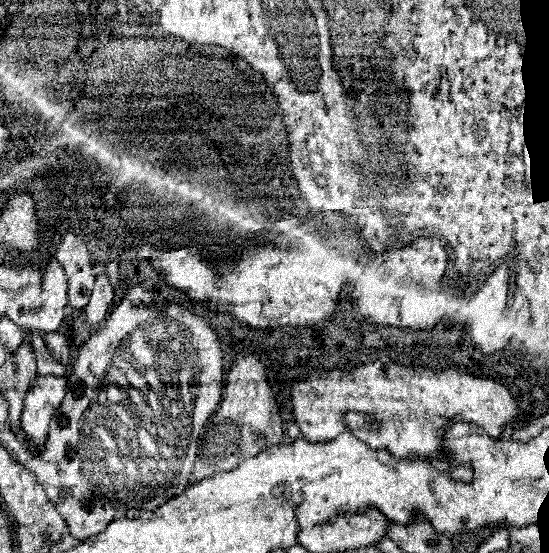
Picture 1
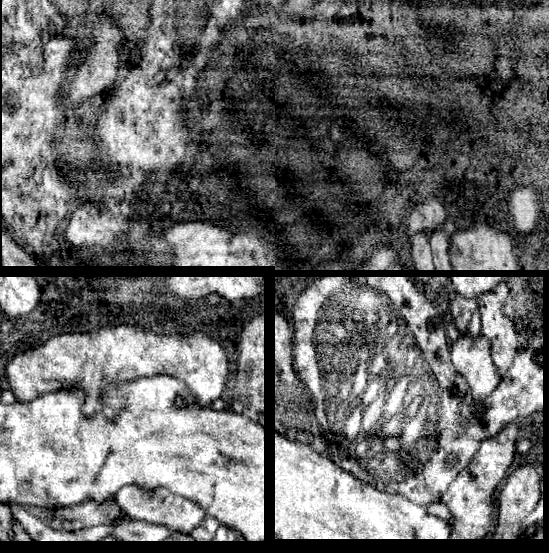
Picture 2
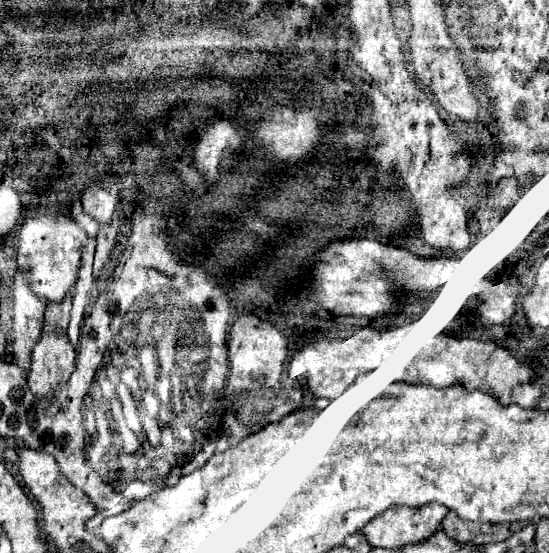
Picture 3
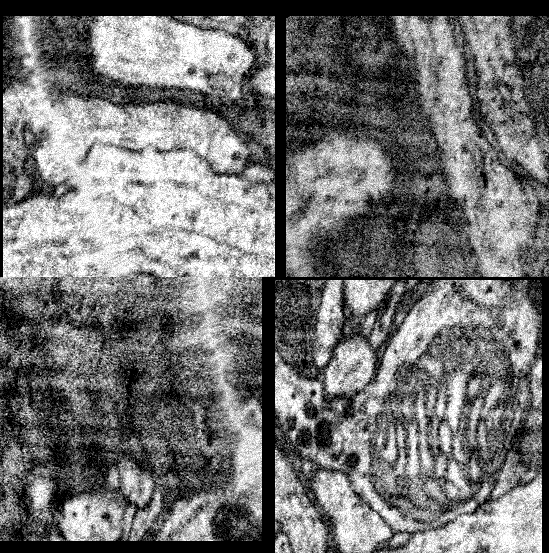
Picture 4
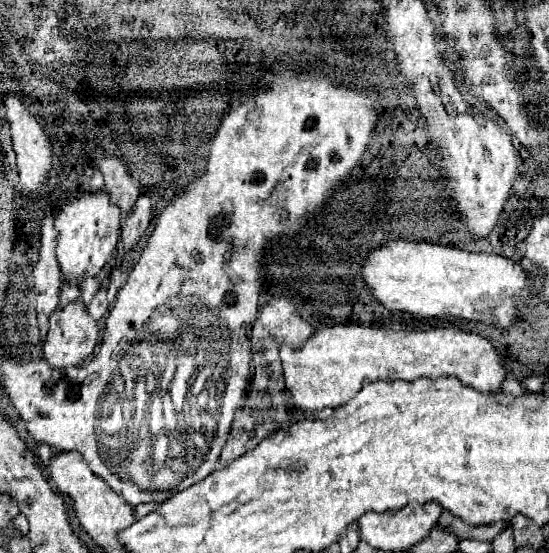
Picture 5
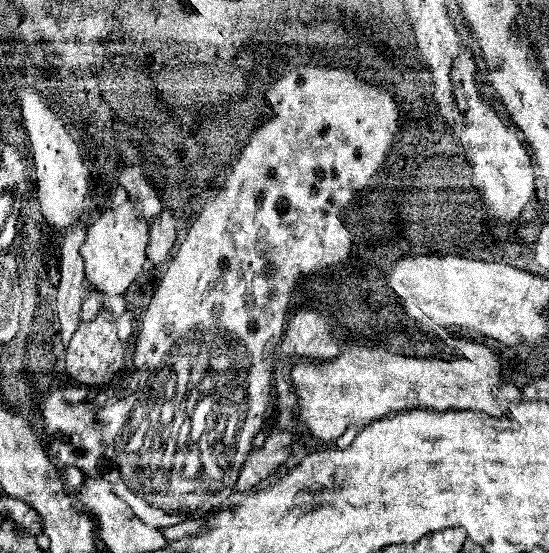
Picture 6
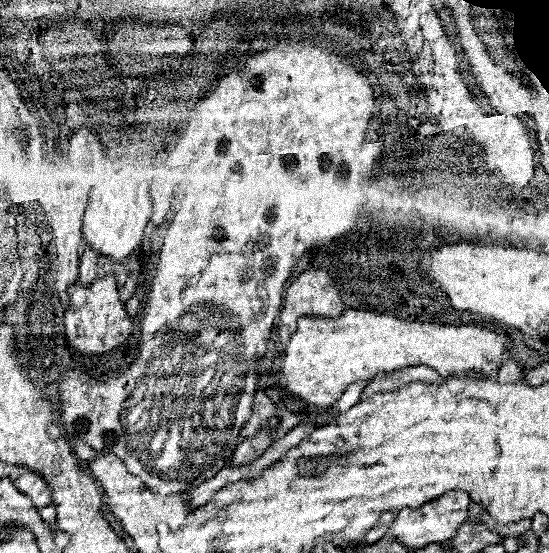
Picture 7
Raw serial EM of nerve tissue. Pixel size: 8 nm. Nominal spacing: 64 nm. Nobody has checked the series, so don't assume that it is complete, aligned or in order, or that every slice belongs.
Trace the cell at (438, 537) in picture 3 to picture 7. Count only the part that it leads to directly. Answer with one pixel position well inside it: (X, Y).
(472, 538)

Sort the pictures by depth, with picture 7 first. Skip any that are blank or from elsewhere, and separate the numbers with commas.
7, 6, 5, 4, 3, 2, 1

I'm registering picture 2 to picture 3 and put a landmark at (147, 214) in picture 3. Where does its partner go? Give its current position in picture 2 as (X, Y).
(374, 217)

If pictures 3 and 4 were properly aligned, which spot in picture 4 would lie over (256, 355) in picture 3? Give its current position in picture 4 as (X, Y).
(15, 130)

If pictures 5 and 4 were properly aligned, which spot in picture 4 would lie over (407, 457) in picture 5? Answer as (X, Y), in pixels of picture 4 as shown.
(134, 227)

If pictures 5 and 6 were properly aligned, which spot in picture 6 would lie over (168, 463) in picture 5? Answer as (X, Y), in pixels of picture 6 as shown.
(188, 490)

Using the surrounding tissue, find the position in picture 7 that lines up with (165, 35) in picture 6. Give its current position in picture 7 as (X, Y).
(115, 10)

